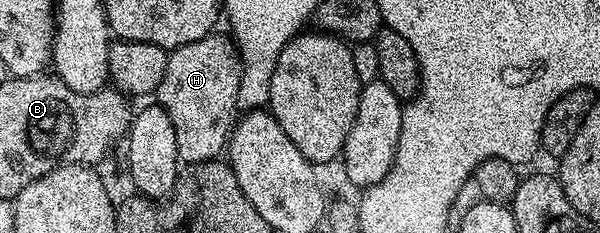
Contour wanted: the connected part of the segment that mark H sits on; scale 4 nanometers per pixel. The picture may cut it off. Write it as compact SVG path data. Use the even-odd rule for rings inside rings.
M213 34L211 36L203 36L198 38L198 42L186 42L186 46L178 46L171 49L168 52L168 61L166 62L166 74L162 74L162 82L157 86L154 96L158 101L160 107L166 110L166 114L170 116L170 122L174 124L174 138L178 138L178 154L181 161L185 165L191 166L193 164L201 164L207 160L217 159L225 151L228 143L228 134L232 131L234 123L234 113L237 111L235 99L238 96L238 88L240 82L241 61L240 55L237 52L235 43L227 35L219 36L219 34Z

